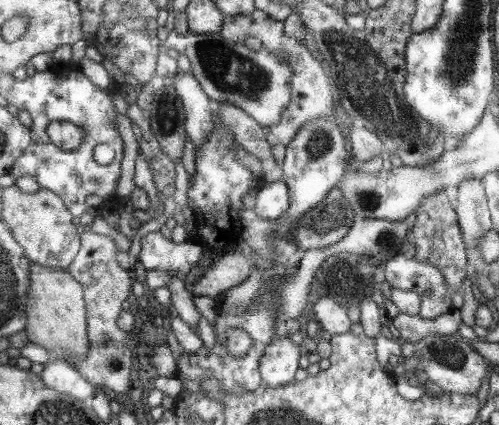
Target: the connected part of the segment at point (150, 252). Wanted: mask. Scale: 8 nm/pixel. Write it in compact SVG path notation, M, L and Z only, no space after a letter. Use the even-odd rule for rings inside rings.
M149 232L142 237L141 253L137 257L142 271L160 270L168 275L187 274L190 266L198 262L204 247L194 239L176 245L172 240L164 238L160 232Z

